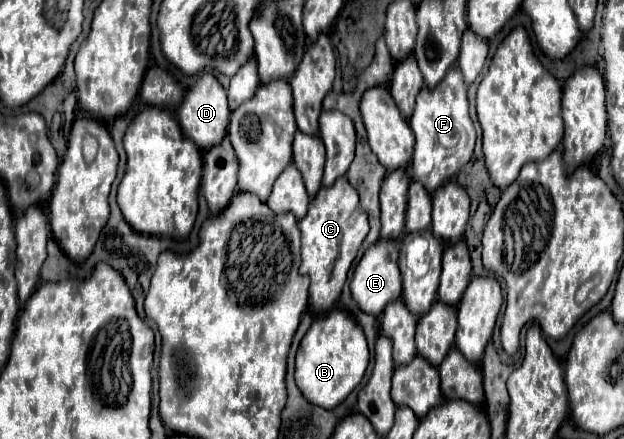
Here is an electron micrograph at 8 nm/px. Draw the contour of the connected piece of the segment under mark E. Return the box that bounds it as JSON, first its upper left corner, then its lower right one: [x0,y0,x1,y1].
[351,239,401,315]

